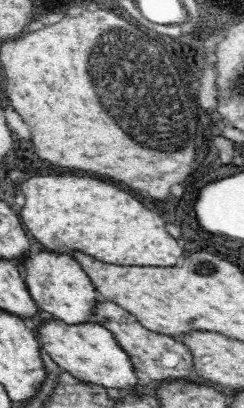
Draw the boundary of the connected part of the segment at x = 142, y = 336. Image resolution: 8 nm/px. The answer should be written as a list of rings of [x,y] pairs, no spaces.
[[[101,300],[95,302],[93,308],[93,323],[109,329],[115,337],[115,341],[123,347],[123,351],[129,355],[133,368],[145,372],[151,379],[169,380],[196,378],[193,370],[193,359],[187,347],[174,337],[153,332],[145,328],[129,311],[114,302]]]

